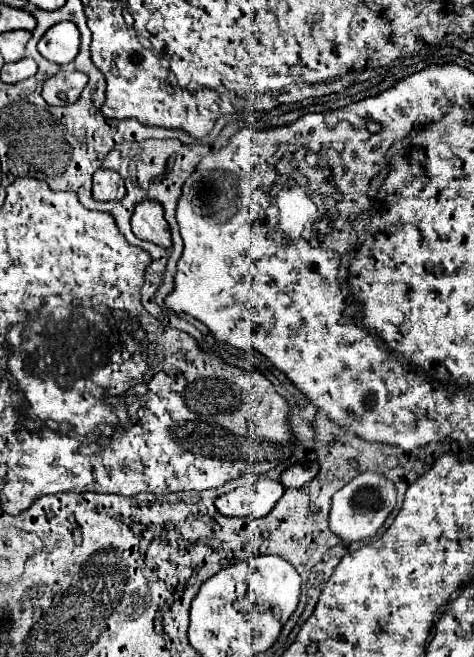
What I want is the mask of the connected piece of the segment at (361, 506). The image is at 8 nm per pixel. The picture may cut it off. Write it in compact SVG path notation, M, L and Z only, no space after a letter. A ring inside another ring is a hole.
M364 471L334 495L330 509L330 531L338 535L344 543L370 539L378 533L378 529L384 525L394 507L396 507L396 485L380 473Z

